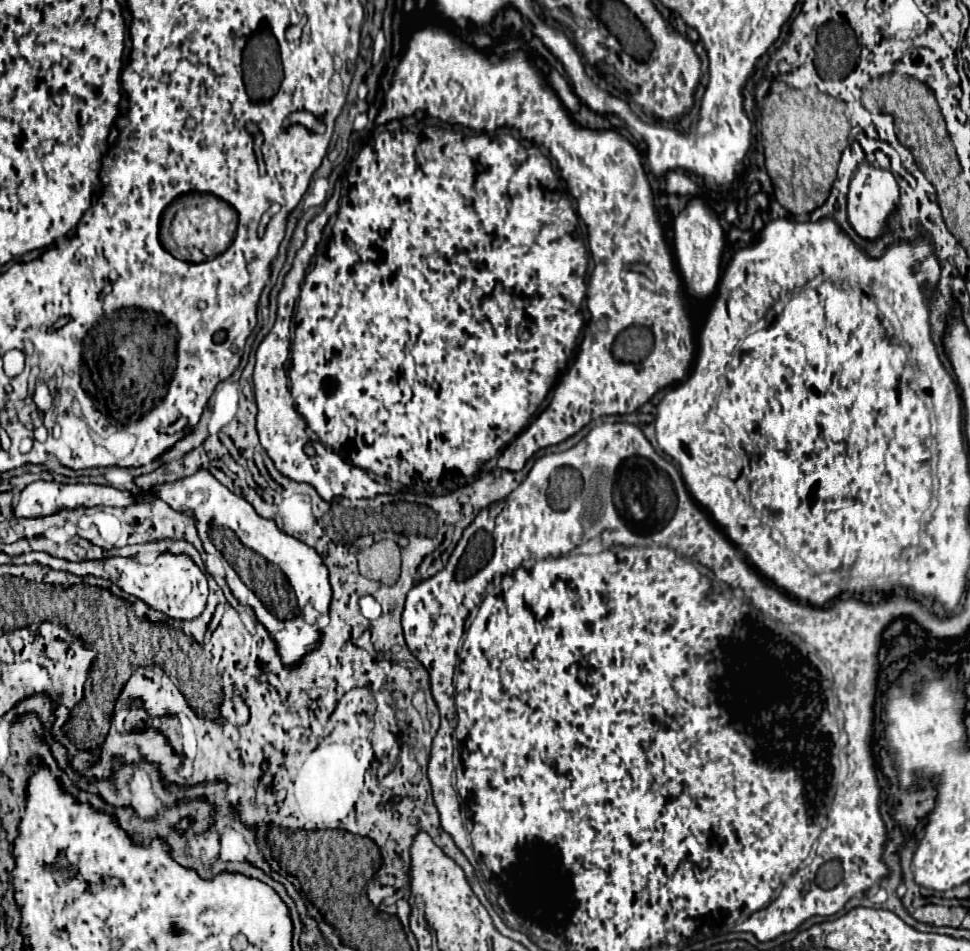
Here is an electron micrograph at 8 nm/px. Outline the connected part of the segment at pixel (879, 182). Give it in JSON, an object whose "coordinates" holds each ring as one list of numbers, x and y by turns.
{"coordinates":[[863,162,851,180,849,196,847,196,847,216,851,226,857,230,857,234,869,240,881,236,887,226,887,216,897,208,897,204,899,204,899,186,895,176,889,170,875,168]]}

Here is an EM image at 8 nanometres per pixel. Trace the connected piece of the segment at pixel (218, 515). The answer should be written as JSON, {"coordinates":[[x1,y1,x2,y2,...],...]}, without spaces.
{"coordinates":[[201,468,197,470,195,474,191,476,185,476,185,478,179,478,175,482,169,482,169,484,157,484,149,490,151,496,157,496,161,498,163,502,167,502,173,510,177,512,183,512,187,516,193,516,195,518,195,524,197,524,197,534,203,542,203,548,207,554,213,554,217,558,223,558,221,552,213,546,213,542,209,540,209,534,207,534,207,528,209,528,209,522,215,520,217,524,225,524,229,526,237,536,239,540,255,550,257,554,261,554,265,560,271,560,275,562,275,566,281,568,281,572,287,576,295,596,297,596,297,614,295,614,295,620,279,620,275,614,271,614,263,602,255,596,255,592,251,592,251,588,247,588,237,572,225,562,225,580,233,592,233,596,241,602,241,604,247,604,255,610,255,616,259,618,259,622,269,630,271,638,277,642,277,648,279,648,279,654,281,654,281,660,283,664,287,666,293,666,293,664,299,664,301,658,315,650,319,646,319,620,325,618,329,614,329,602,331,602,331,586,329,586,329,572,327,568,323,566,319,554,309,548,305,542,293,538,293,536,287,536,283,530,277,528,277,524,273,520,267,520,267,518,261,518,255,508,241,496,229,492,219,480,215,480,211,476,209,470]]}

